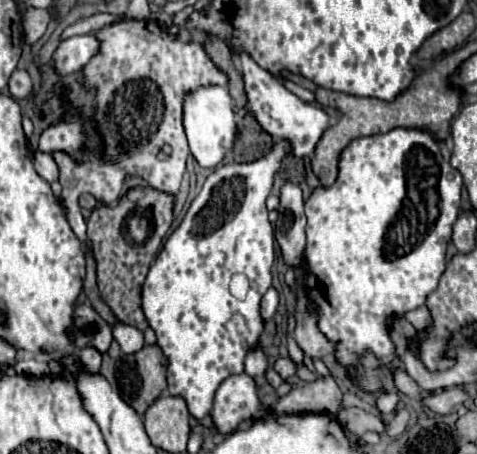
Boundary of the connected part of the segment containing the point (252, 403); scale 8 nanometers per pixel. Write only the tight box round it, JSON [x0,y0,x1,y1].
[213,374,261,434]

